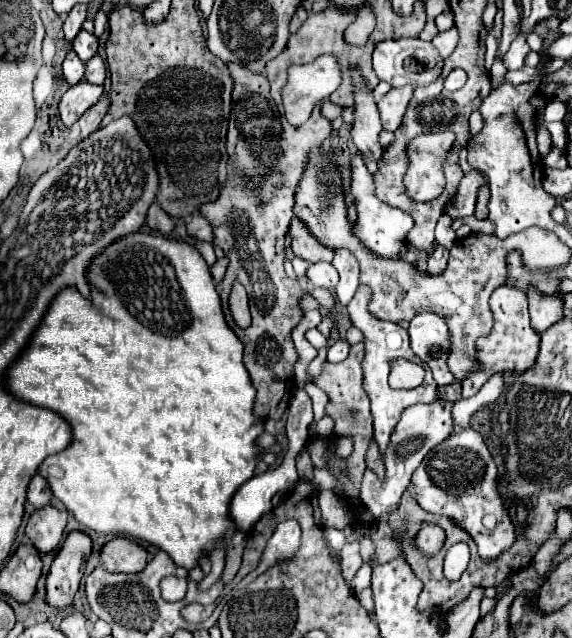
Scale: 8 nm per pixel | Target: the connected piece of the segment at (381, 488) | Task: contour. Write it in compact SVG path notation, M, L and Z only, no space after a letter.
M438 399L434 403L418 403L414 407L408 407L402 413L402 419L400 419L400 423L394 429L390 447L384 453L386 479L380 483L378 477L368 469L364 473L364 477L362 477L362 483L360 483L362 503L372 511L374 517L380 517L384 511L394 511L398 507L402 493L410 485L412 473L418 469L418 463L422 463L422 459L438 443L446 441L456 431L456 425L454 425L454 419L452 419L452 407L454 407L454 401Z

